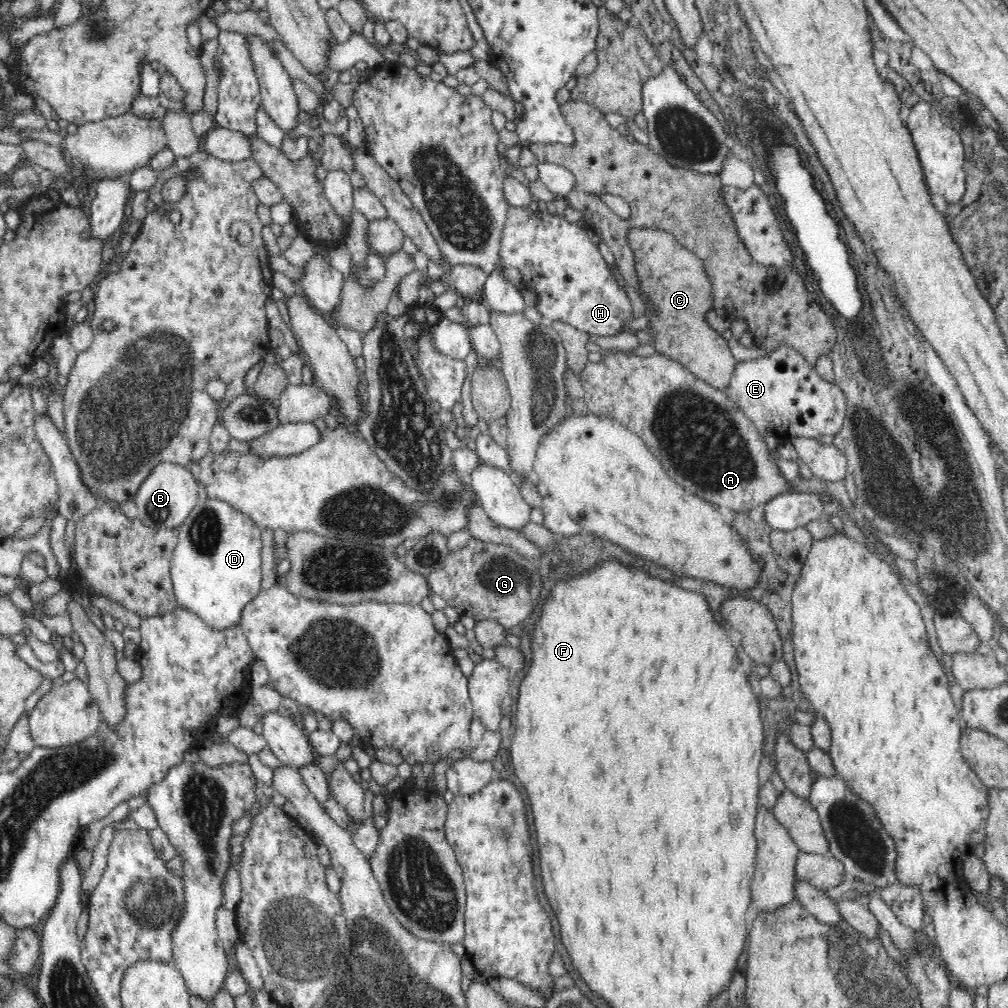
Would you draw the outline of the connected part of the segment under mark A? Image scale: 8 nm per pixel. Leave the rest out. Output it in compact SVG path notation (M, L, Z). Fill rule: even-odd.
M649 351L612 354L596 364L588 362L580 374L580 381L586 390L583 398L588 413L610 417L637 434L662 462L672 480L696 496L714 502L715 506L738 504L738 513L744 513L744 510L750 511L788 490L788 480L778 470L774 458L770 458L764 439L746 413L736 408L736 403L725 390L698 379L676 360ZM690 484L700 486L702 490L698 492L696 488L690 488Z

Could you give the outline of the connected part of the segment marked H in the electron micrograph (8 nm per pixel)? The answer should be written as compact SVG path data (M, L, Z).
M509 207L501 238L500 263L506 268L517 268L522 273L522 287L532 288L536 292L536 308L544 323L561 320L599 338L618 334L624 328L624 324L633 319L632 302L612 277L610 266L597 246L589 240L587 230L580 228L576 223L566 221L564 215L548 213L542 207L530 214L527 207Z

